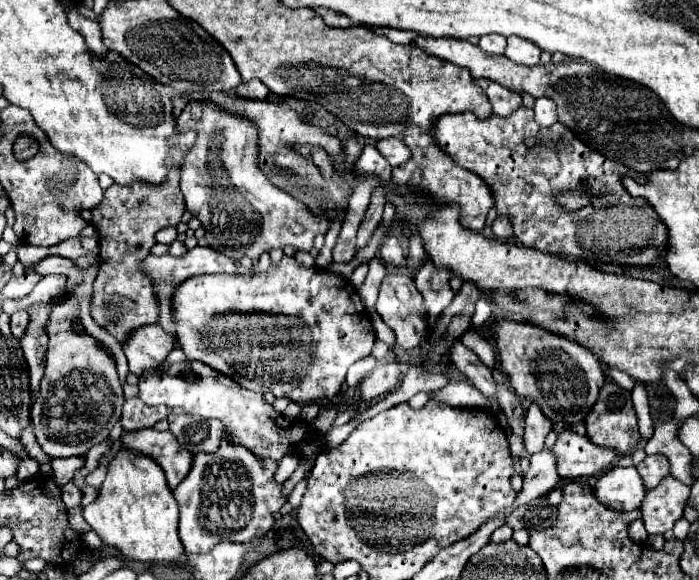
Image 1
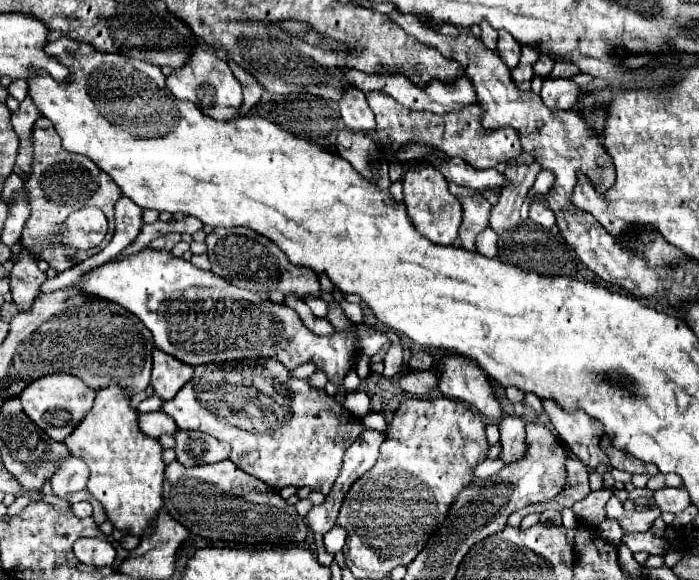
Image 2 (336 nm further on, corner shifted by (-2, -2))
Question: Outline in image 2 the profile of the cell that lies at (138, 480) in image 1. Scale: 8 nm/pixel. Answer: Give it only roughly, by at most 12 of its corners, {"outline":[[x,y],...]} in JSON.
{"outline":[[118,386],[64,440],[108,522],[152,534],[164,460]]}

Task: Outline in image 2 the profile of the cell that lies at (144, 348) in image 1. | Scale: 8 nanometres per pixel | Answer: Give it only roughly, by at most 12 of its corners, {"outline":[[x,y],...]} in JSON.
{"outline":[[154,350],[152,388],[170,400],[194,368]]}

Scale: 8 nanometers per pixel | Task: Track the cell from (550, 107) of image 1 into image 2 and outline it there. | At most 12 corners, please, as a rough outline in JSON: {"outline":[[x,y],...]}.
{"outline":[[546,78],[540,98],[550,110],[570,110],[576,82]]}

